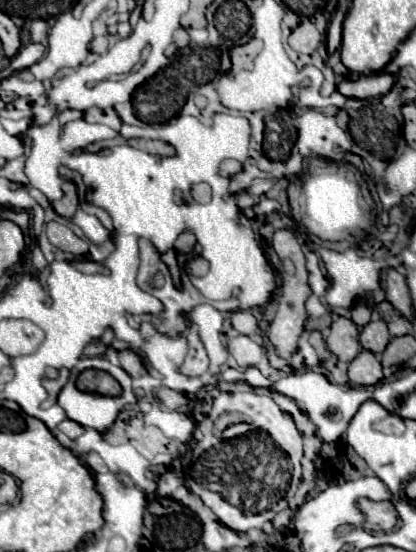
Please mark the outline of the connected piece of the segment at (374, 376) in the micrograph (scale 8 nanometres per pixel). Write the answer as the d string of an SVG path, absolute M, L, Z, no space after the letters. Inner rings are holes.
M363 350L351 364L349 364L349 382L355 386L373 386L383 380L381 362L367 350Z

